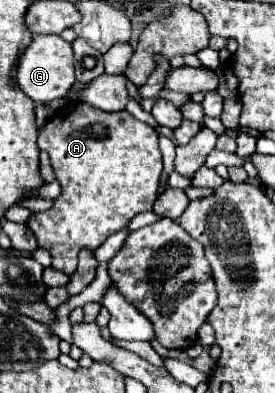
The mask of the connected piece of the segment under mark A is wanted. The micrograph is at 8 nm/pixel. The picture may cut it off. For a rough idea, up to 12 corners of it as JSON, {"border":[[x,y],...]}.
{"border":[[129,112],[39,128],[61,194],[27,226],[71,276],[151,210],[163,164]]}

